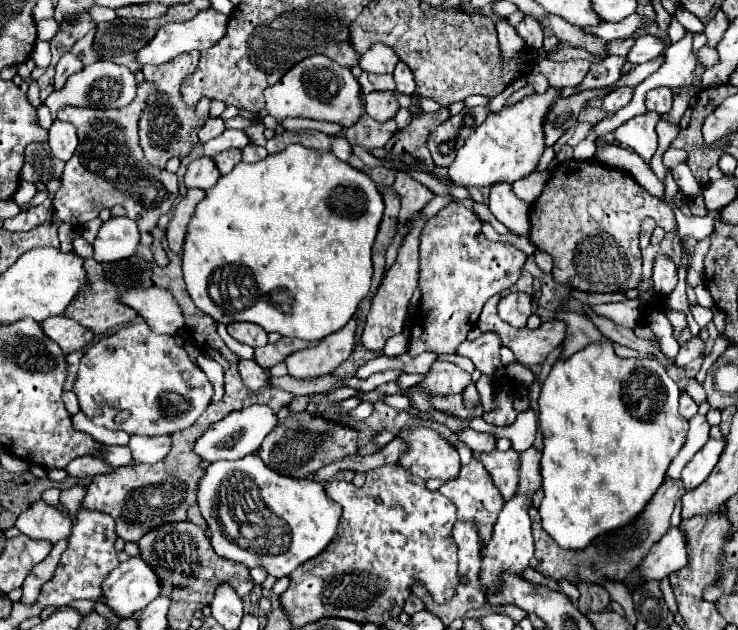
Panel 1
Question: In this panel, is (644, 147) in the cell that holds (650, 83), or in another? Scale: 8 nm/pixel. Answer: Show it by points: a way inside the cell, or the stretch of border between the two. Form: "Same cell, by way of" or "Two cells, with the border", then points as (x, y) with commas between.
Two cells, with the border (613, 132), (613, 130), (616, 130), (619, 126), (621, 126), (621, 124), (627, 122), (628, 119), (634, 118), (635, 116), (645, 115), (648, 111)

